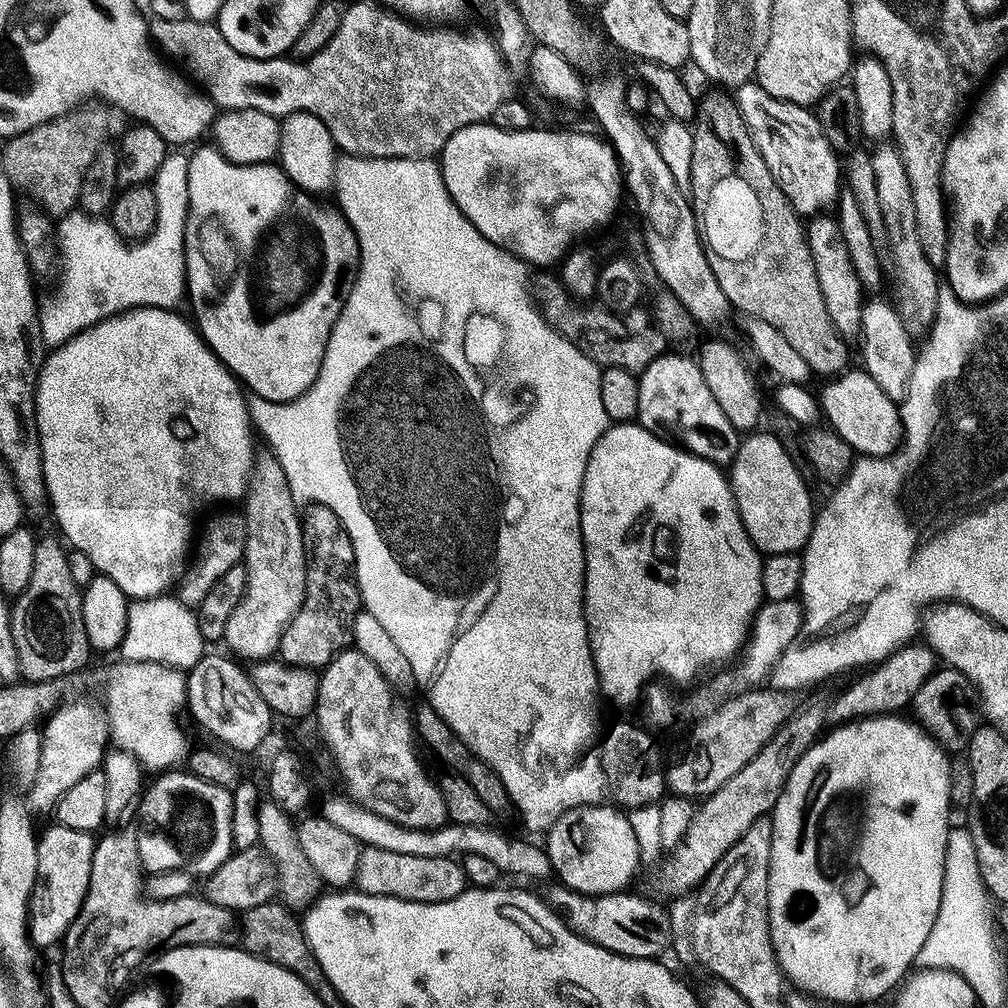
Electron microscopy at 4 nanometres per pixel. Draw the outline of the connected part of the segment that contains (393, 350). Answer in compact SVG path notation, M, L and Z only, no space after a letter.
M341 155L336 161L336 178L334 181L334 192L340 195L340 208L343 219L352 225L352 231L356 234L356 240L360 243L360 254L358 257L358 271L354 276L354 283L348 299L344 302L344 308L340 311L340 317L336 319L336 325L332 328L332 336L328 339L328 345L324 351L324 361L320 367L318 378L309 386L307 391L298 398L288 400L284 404L275 404L269 400L260 400L251 405L253 425L257 429L264 431L264 436L268 439L271 455L276 457L276 461L282 466L286 474L286 482L290 482L292 496L297 502L308 500L309 505L325 504L342 522L346 534L350 534L350 542L354 546L354 558L356 559L356 585L360 587L360 598L363 607L378 622L382 622L383 628L388 631L390 638L394 638L395 644L406 654L410 661L410 670L414 670L419 691L425 692L427 703L431 704L432 709L437 712L443 720L448 723L458 734L458 738L468 747L482 762L486 762L498 774L502 786L506 786L509 801L520 811L520 816L524 819L524 824L532 832L547 833L562 814L566 814L572 808L586 808L594 804L605 803L609 795L606 774L600 765L600 753L598 751L598 737L601 735L600 728L600 704L602 705L602 693L600 690L600 679L594 666L594 658L590 650L588 641L588 627L584 617L584 543L582 542L582 526L580 525L580 491L582 482L586 478L586 466L590 462L590 454L602 438L602 434L610 426L605 407L602 404L602 386L600 385L602 368L595 364L586 353L580 348L575 348L571 344L569 337L563 331L557 330L551 323L549 325L542 318L539 307L535 307L533 312L500 312L504 304L504 296L508 300L520 300L520 296L512 296L512 288L516 288L516 264L512 264L512 259L508 260L512 252L506 256L500 256L500 251L496 252L500 245L490 242L476 227L469 222L458 210L456 203L450 198L450 194L444 185L444 179L440 173L440 165L435 159L408 160L408 159L368 159L364 156Z

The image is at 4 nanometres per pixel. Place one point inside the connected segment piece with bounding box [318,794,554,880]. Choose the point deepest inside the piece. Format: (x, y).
(518, 857)

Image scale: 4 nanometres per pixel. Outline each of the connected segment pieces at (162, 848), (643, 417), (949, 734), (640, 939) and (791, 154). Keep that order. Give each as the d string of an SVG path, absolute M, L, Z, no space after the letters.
M168 770L153 780L138 813L140 863L149 873L188 872L194 878L207 878L234 851L232 792L187 770Z
M668 355L657 356L639 373L638 422L650 432L667 434L694 456L717 466L731 465L740 448L741 433L722 414L722 406L714 402L714 394L710 394L710 386L702 378L699 363L693 357L691 360L688 356Z
M949 666L937 667L928 675L918 694L914 694L910 712L920 727L929 736L933 736L941 748L952 754L963 753L970 738L974 738L977 728L982 724L982 709L978 703L976 687L966 674Z
M556 882L553 883L553 888L549 890L548 896L546 895L546 902L552 908L554 912L557 912L560 916L560 919L568 925L571 932L577 932L582 938L586 938L590 942L594 942L598 946L602 946L606 950L611 952L617 952L623 956L629 956L630 958L642 958L643 960L654 960L660 957L663 957L663 952L666 953L669 951L671 942L672 942L672 919L668 917L668 908L665 905L655 904L652 900L647 900L644 896L635 896L632 893L632 890L625 890L622 892L611 892L610 894L602 894L601 896L587 896L581 892L575 892L570 890L566 885Z
M752 80L736 90L736 101L757 151L796 212L808 218L833 207L842 194L842 164L820 132L821 124L815 113L796 103L774 99Z

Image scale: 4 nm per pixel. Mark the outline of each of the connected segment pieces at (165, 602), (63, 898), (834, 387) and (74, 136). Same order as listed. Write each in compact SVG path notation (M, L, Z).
M152 597L148 600L131 599L127 608L126 634L120 647L124 660L154 661L173 668L192 668L206 652L195 611L177 597Z
M53 823L53 828L41 831L37 842L37 880L33 886L32 897L28 906L28 934L37 949L48 948L51 944L59 945L63 941L66 930L78 918L78 910L82 910L82 902L86 898L86 890L90 886L90 870L94 862L94 850L97 837L91 832L67 828L66 825Z
M863 370L845 371L824 388L822 412L828 415L831 431L838 433L861 457L891 456L902 443L902 412L896 409L897 401L888 396Z
M81 106L56 120L47 120L5 143L8 145L4 148L2 166L13 185L17 189L25 188L52 212L64 214L77 207L86 170L97 152L109 143L108 135L112 132L109 109L88 107Z

